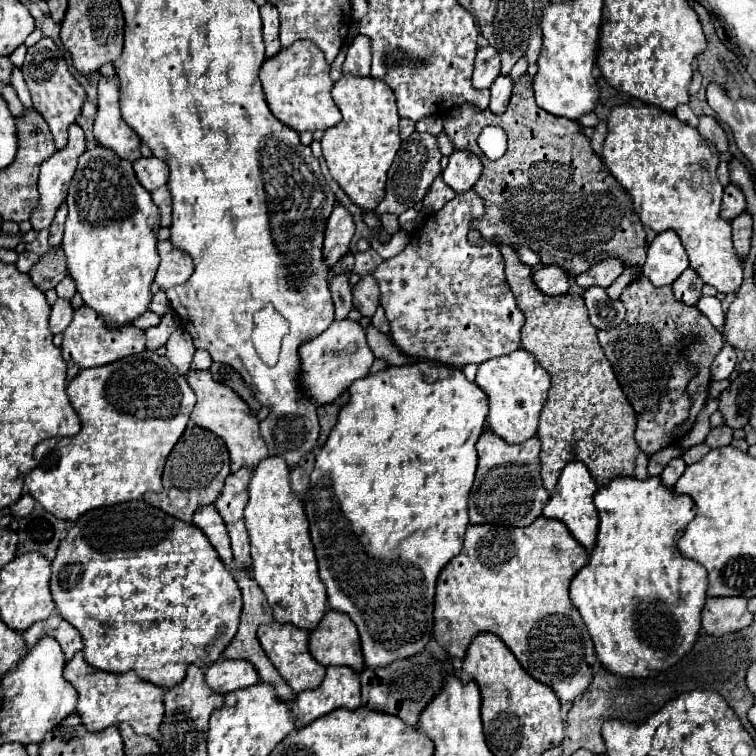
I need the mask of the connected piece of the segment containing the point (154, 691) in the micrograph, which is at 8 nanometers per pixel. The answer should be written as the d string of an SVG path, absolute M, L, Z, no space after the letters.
M79 651L65 665L65 679L79 693L77 713L89 731L103 731L103 729L107 729L111 725L119 725L123 721L129 723L137 735L153 735L161 727L163 713L165 713L165 709L163 709L165 689L139 679L137 673L129 671L123 675L115 675L115 673L93 669L83 659L83 653Z

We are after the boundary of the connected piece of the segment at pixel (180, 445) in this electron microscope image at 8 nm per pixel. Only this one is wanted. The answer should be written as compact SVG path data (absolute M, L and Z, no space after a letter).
M189 421L185 435L177 441L177 445L173 447L173 451L165 463L163 493L161 495L145 495L145 501L149 505L159 507L165 513L181 519L181 521L185 521L185 523L191 523L193 513L199 507L211 505L217 501L229 473L231 473L229 451L225 447L225 441L221 437L217 437L215 433L201 429L193 421Z

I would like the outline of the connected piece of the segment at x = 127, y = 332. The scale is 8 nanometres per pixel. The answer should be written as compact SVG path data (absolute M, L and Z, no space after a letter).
M81 307L75 311L71 325L65 329L63 333L63 359L65 361L73 361L79 367L87 369L87 367L97 367L97 365L107 365L113 361L119 361L127 355L135 355L143 351L143 331L133 327L133 325L125 325L125 327L107 327L107 323L101 319L101 315L97 315L95 311L89 311L89 307Z

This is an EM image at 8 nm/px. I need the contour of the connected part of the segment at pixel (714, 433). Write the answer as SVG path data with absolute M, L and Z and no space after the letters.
M717 427L717 429L711 429L709 435L705 437L705 445L709 445L711 449L719 449L719 447L725 447L729 445L733 439L733 431L731 427Z

